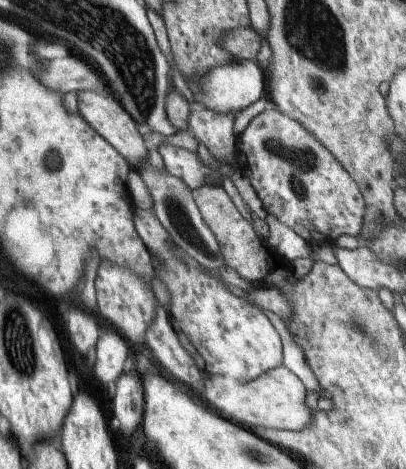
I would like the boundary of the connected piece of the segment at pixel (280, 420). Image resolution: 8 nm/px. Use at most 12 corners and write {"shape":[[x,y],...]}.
{"shape":[[283,364],[248,383],[210,375],[206,399],[245,430],[310,425],[306,389]]}

